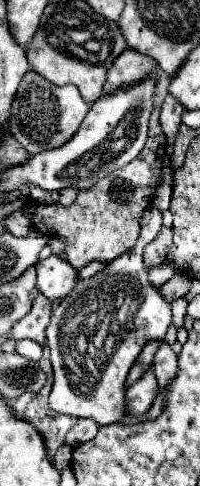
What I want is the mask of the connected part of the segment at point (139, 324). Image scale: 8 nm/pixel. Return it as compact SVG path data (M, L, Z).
M149 205L141 218L141 237L137 245L131 251L107 263L101 273L81 281L69 293L69 297L65 297L55 309L51 323L47 327L47 345L51 351L51 363L53 363L53 375L55 375L53 391L49 395L49 405L53 407L53 411L63 415L75 415L75 417L91 417L99 425L117 423L125 417L123 415L125 377L131 365L135 363L137 355L141 353L141 349L153 339L163 341L171 325L171 307L165 301L165 297L159 293L159 289L149 283L149 277L147 277L149 271L143 263L143 247L153 241L162 227L162 212L155 205Z

